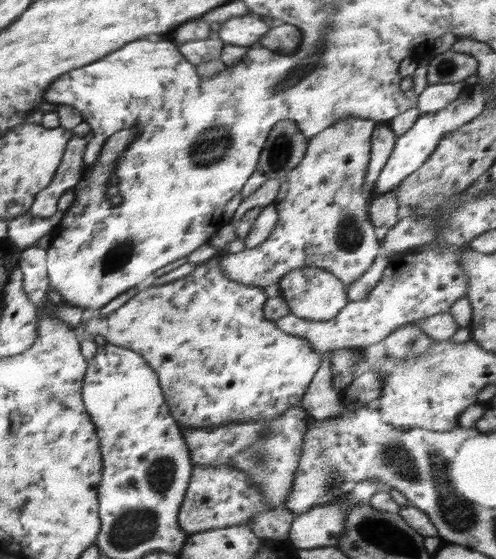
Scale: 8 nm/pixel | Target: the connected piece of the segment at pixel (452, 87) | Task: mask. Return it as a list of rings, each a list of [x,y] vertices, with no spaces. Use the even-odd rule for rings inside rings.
[[[462,80],[458,83],[428,84],[428,87],[416,97],[415,107],[420,114],[432,114],[444,107],[451,106],[464,93],[468,85]]]

